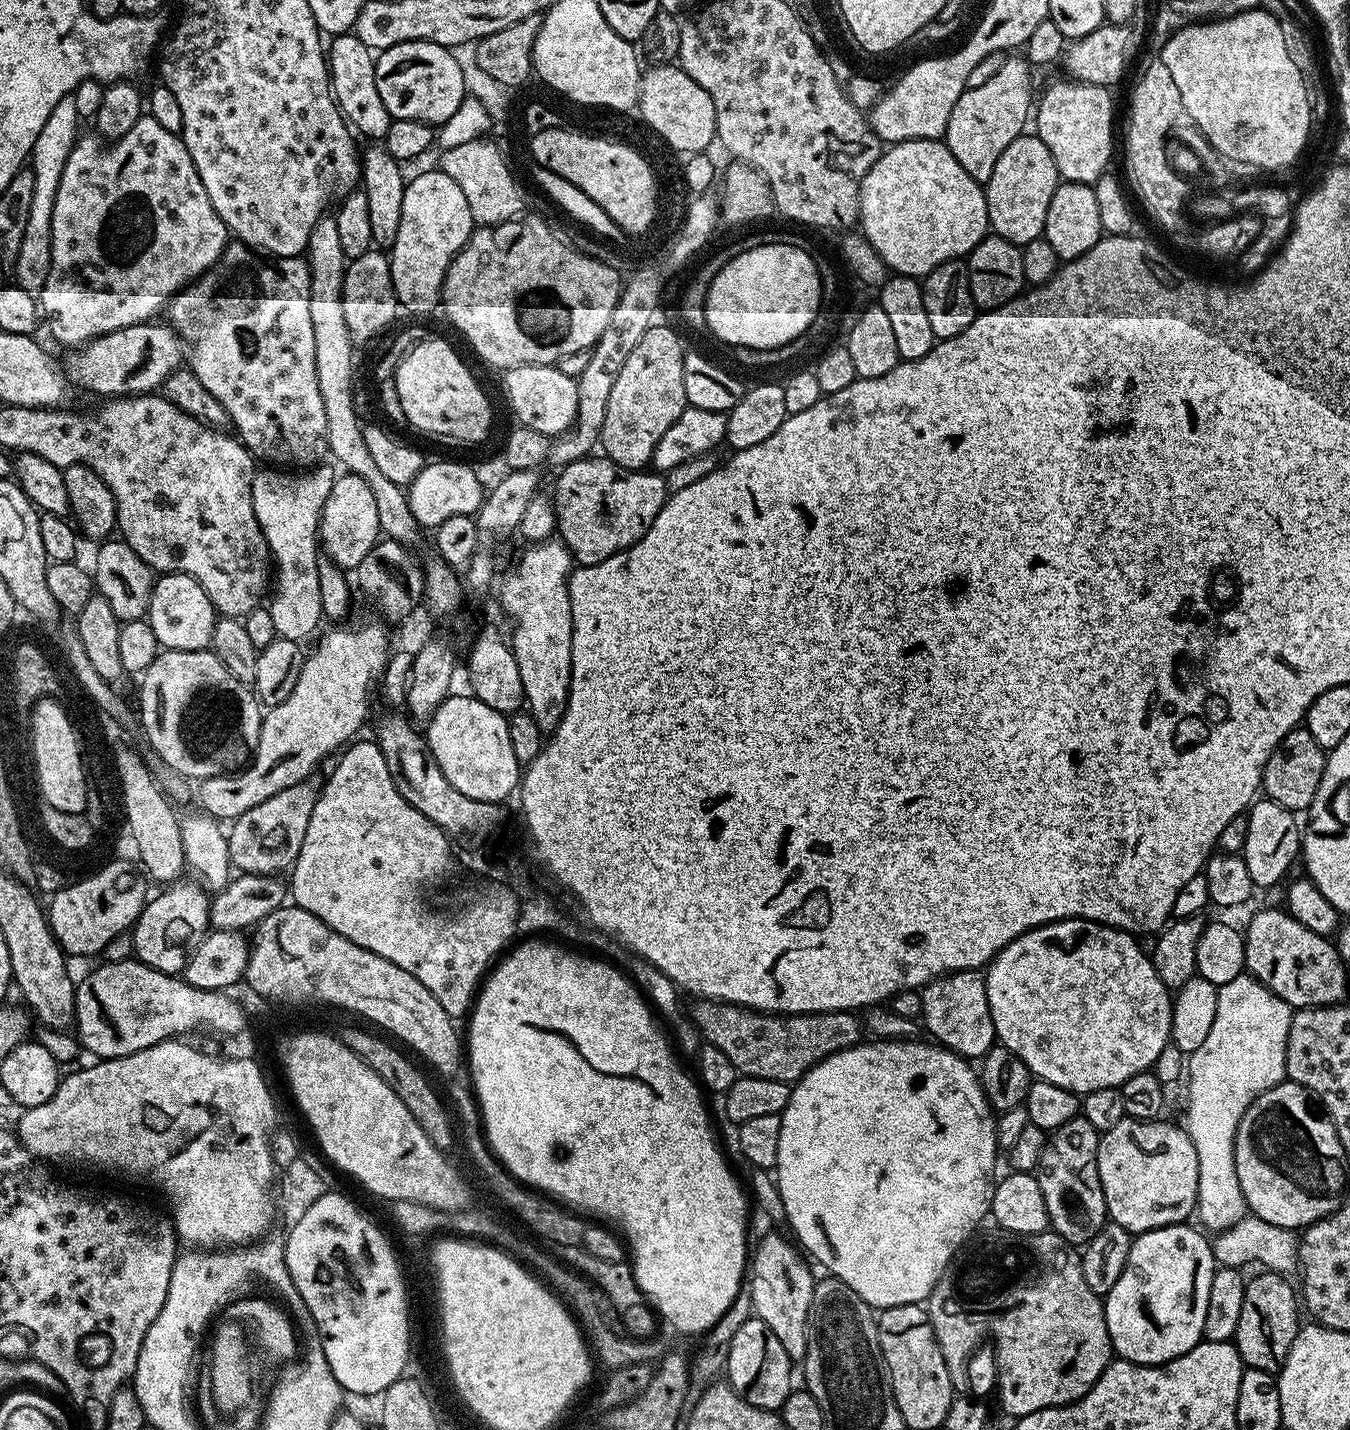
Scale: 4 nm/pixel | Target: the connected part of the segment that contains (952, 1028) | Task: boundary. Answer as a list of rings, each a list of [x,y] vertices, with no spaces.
[[[980,970],[966,972],[949,972],[947,976],[940,976],[924,985],[920,992],[922,998],[922,1024],[929,1032],[935,1043],[949,1048],[952,1052],[965,1058],[983,1058],[997,1043],[994,1030],[994,1018],[990,1018],[990,1002],[986,1002],[986,986],[984,985],[985,973]]]

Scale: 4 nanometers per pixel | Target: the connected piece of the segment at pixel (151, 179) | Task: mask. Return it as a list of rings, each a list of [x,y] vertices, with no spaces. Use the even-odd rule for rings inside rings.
[[[143,115],[126,135],[111,145],[109,152],[100,153],[90,141],[77,139],[70,150],[70,158],[66,158],[66,166],[62,170],[62,182],[58,182],[58,190],[54,198],[54,214],[52,215],[52,245],[50,246],[50,270],[46,274],[46,282],[38,293],[38,304],[48,315],[48,328],[52,336],[60,344],[83,346],[99,336],[110,334],[114,330],[122,330],[126,326],[143,324],[151,321],[155,312],[163,313],[172,297],[182,288],[188,287],[194,280],[199,280],[209,268],[213,268],[224,249],[230,243],[228,227],[218,218],[214,206],[210,206],[210,198],[206,194],[206,186],[202,186],[202,178],[198,178],[198,170],[186,150],[183,139],[177,133],[158,126],[150,115]]]

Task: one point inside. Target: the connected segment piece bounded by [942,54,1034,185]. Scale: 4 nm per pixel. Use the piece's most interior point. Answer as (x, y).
(985, 120)

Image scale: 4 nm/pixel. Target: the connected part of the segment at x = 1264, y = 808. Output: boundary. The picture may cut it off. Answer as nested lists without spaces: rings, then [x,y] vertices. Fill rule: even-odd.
[[[1260,798],[1247,809],[1246,846],[1242,853],[1250,878],[1257,889],[1272,888],[1288,872],[1292,863],[1297,863],[1302,852],[1302,824],[1297,813],[1283,808],[1278,802]]]

